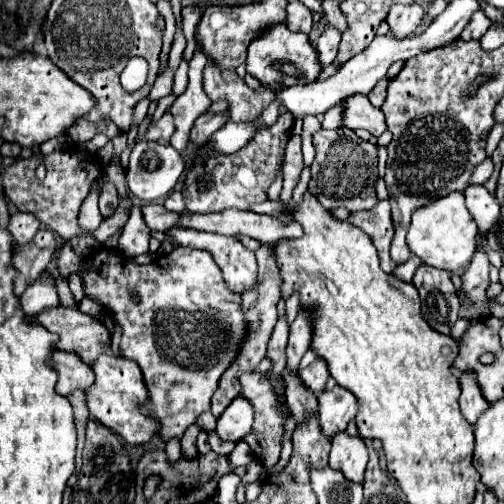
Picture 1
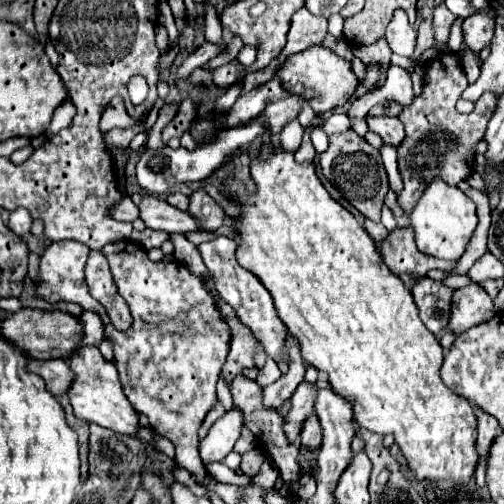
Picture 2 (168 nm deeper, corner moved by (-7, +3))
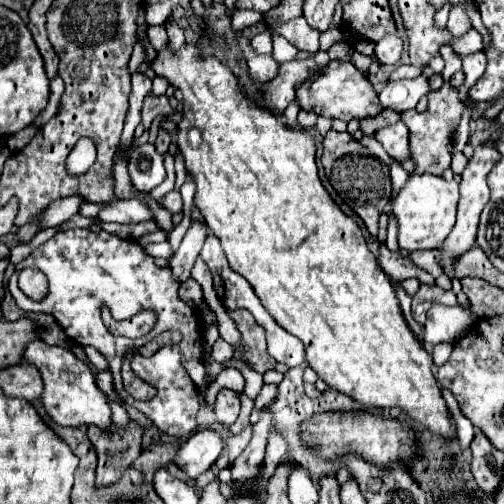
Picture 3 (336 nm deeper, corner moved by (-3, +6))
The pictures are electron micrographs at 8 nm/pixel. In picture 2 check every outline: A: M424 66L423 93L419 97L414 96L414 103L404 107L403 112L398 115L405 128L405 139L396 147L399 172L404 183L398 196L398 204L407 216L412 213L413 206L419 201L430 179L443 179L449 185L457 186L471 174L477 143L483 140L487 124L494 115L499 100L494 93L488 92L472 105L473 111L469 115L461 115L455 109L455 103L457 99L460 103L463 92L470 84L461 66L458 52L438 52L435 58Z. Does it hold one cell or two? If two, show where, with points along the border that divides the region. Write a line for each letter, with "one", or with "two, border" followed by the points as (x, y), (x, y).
A: one

